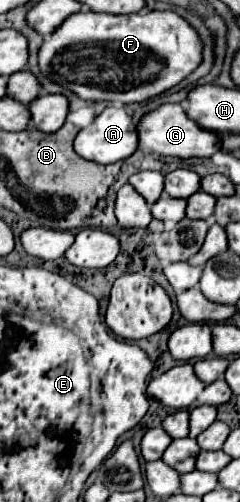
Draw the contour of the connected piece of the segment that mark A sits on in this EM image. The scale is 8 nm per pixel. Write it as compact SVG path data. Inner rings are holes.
M108 106L102 114L96 116L96 120L90 126L86 126L84 130L78 132L78 136L74 140L74 150L82 158L98 162L98 164L112 164L112 162L118 162L118 160L126 160L138 150L136 124L138 122L134 122L132 114L128 114L124 108Z

